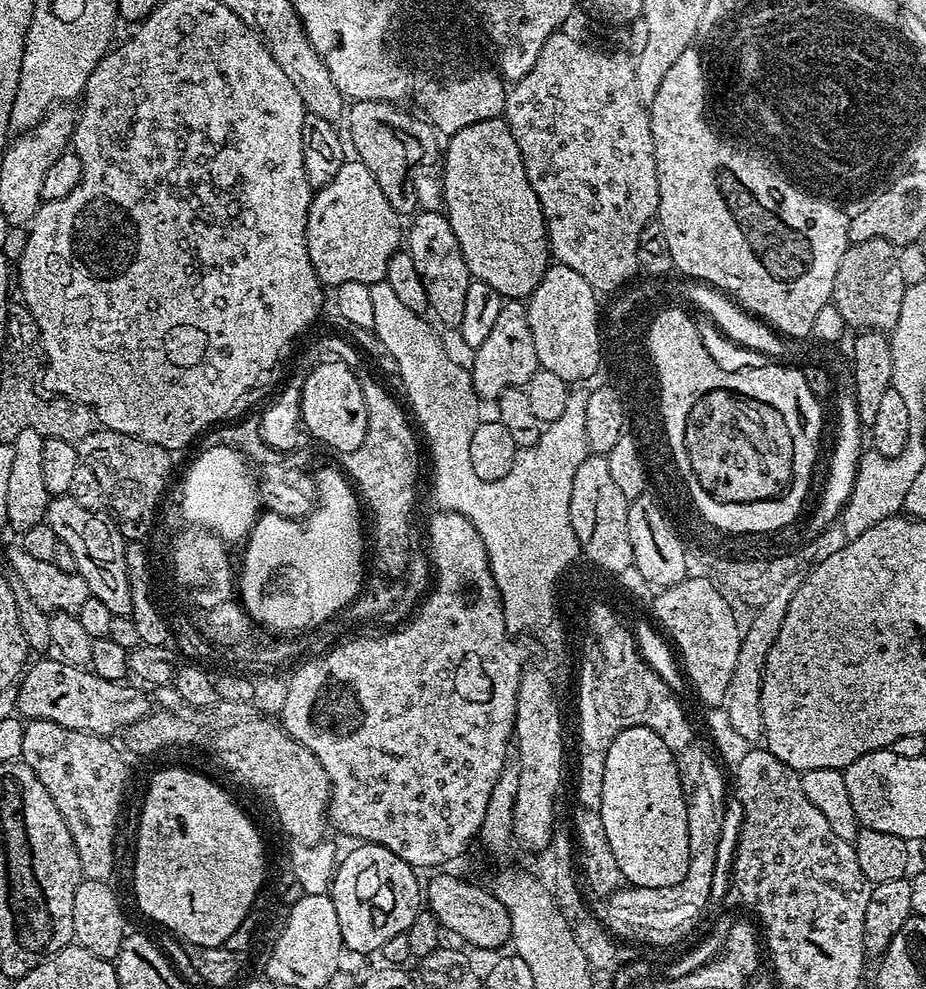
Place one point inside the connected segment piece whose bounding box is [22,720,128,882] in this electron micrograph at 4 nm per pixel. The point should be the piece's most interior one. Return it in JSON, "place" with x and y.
{"place":[85,774]}

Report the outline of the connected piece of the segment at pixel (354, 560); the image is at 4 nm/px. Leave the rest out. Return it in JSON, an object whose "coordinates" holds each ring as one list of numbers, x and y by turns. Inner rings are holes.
{"coordinates":[[339,467,315,473,318,503,303,519,280,517,268,512,257,519,242,552,244,569,238,572,238,596,242,607,257,625,276,634,297,634,316,625,327,625,335,612,343,613,359,595,366,564,366,528,360,525,362,504,347,475]]}

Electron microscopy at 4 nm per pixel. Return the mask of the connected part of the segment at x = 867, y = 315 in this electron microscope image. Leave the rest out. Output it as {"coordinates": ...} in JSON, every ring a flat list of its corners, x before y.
{"coordinates":[[858,240,849,243,842,254,842,262,838,262,838,274,834,274,831,303,835,304,838,314,842,314,849,329,891,330,895,326,906,287,902,269,898,267,897,251,897,245,891,244,889,240]]}

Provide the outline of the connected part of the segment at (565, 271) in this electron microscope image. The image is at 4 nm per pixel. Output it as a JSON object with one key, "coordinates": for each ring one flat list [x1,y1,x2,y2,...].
{"coordinates":[[549,263,536,289,527,297,528,325,540,367,569,382,584,380,600,368,602,316,596,313,598,294,570,266]]}

